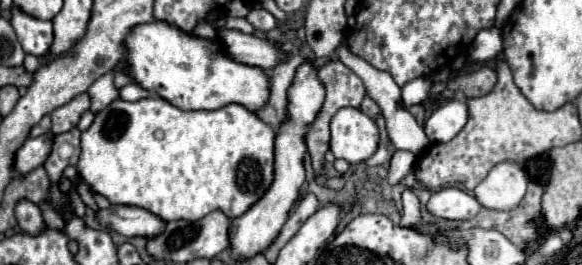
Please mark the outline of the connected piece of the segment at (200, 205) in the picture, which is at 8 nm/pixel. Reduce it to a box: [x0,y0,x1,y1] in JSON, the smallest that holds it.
[77,96,275,222]

